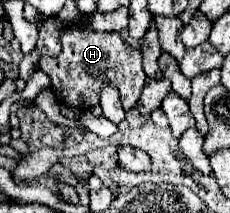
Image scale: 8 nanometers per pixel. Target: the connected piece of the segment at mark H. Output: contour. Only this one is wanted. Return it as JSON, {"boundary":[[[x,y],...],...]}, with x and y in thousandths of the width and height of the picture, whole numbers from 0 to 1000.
{"boundary":[[[296,117],[270,164],[270,249],[252,268],[174,268],[165,324],[217,362],[217,418],[252,484],[322,512],[400,512],[435,493],[435,437],[461,399],[496,399],[522,437],[522,484],[557,521],[591,493],[626,418],[626,333],[609,239],[565,221],[522,155],[383,146],[339,117]]]}

